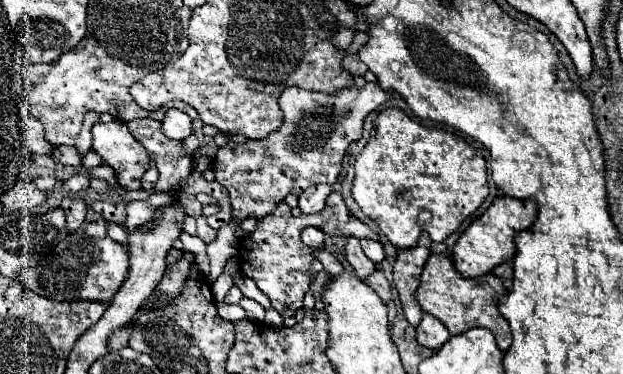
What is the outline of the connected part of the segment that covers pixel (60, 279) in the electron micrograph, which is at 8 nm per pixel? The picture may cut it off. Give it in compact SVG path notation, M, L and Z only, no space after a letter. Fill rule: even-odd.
M76 230L68 234L64 242L60 242L60 254L54 256L54 264L40 264L36 268L26 268L20 274L20 282L44 296L48 300L58 302L74 302L74 300L90 300L90 302L110 302L116 290L128 276L128 252L122 244L112 238L92 238L84 230Z

